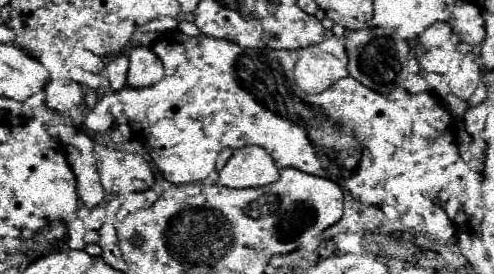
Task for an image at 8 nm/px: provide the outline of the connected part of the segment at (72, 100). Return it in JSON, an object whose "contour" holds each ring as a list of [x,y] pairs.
{"contour":[[[57,79],[45,85],[45,105],[57,113],[67,113],[81,103],[81,87],[75,81]]]}

